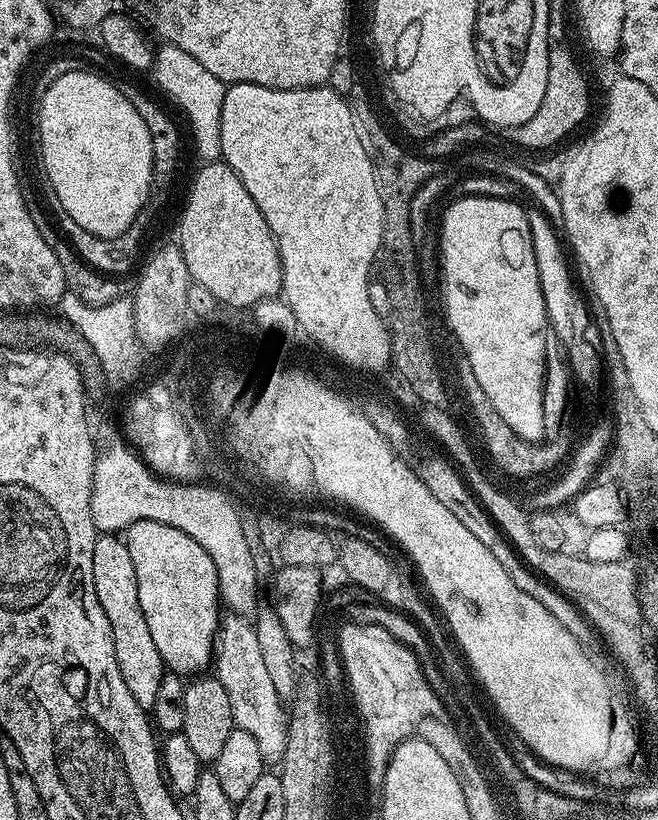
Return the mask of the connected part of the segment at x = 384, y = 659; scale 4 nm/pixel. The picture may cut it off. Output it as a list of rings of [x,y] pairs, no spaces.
[[[351,622],[345,623],[340,632],[338,647],[340,659],[344,662],[346,688],[352,691],[352,700],[355,711],[364,713],[368,720],[369,763],[371,765],[371,782],[377,790],[383,789],[384,775],[392,757],[392,751],[404,740],[409,739],[419,729],[423,720],[435,717],[441,710],[440,700],[436,697],[429,677],[425,676],[415,654],[402,642],[398,642],[386,630],[377,625],[360,625]]]

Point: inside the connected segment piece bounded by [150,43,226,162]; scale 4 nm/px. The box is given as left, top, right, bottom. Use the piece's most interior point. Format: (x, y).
(188, 83)

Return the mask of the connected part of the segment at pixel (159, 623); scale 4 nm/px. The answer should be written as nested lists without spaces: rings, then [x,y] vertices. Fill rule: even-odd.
[[[153,520],[130,525],[126,529],[126,543],[130,558],[134,561],[134,574],[138,578],[138,603],[142,605],[142,614],[146,614],[146,626],[150,626],[150,635],[158,645],[158,654],[162,654],[165,669],[185,678],[203,673],[207,669],[204,667],[213,663],[222,619],[218,570],[214,570],[210,554],[206,554],[206,550],[202,550],[202,546],[198,546],[198,542],[190,538],[190,534],[184,534],[174,526],[166,526],[166,522]]]

